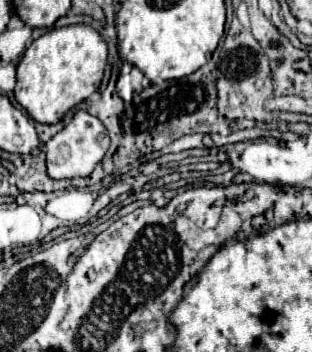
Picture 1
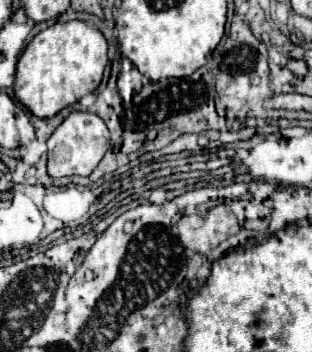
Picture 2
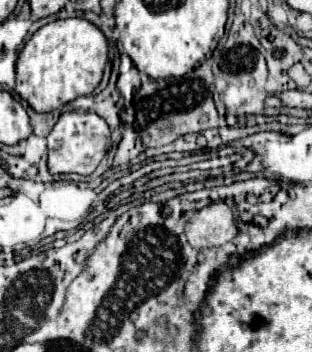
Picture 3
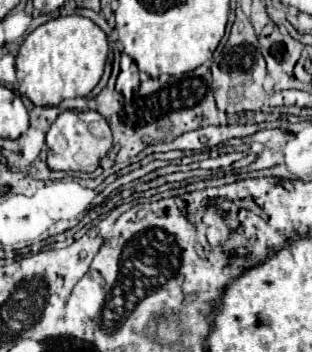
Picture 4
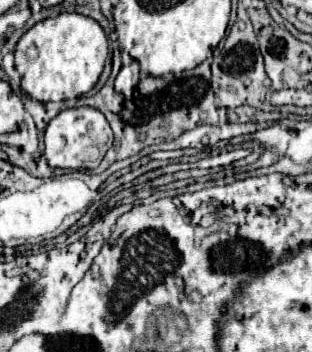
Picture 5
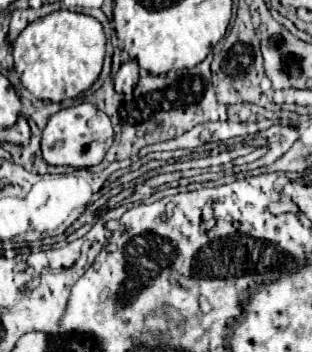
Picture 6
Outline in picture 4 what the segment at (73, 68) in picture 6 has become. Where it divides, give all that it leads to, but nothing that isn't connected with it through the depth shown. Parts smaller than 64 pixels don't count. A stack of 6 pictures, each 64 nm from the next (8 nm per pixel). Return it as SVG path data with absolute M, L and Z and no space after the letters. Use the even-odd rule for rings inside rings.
M58 16L38 26L28 38L22 42L16 56L16 76L18 76L18 92L28 96L36 106L58 106L62 100L88 96L102 78L104 62L108 58L108 38L106 34L84 16Z

